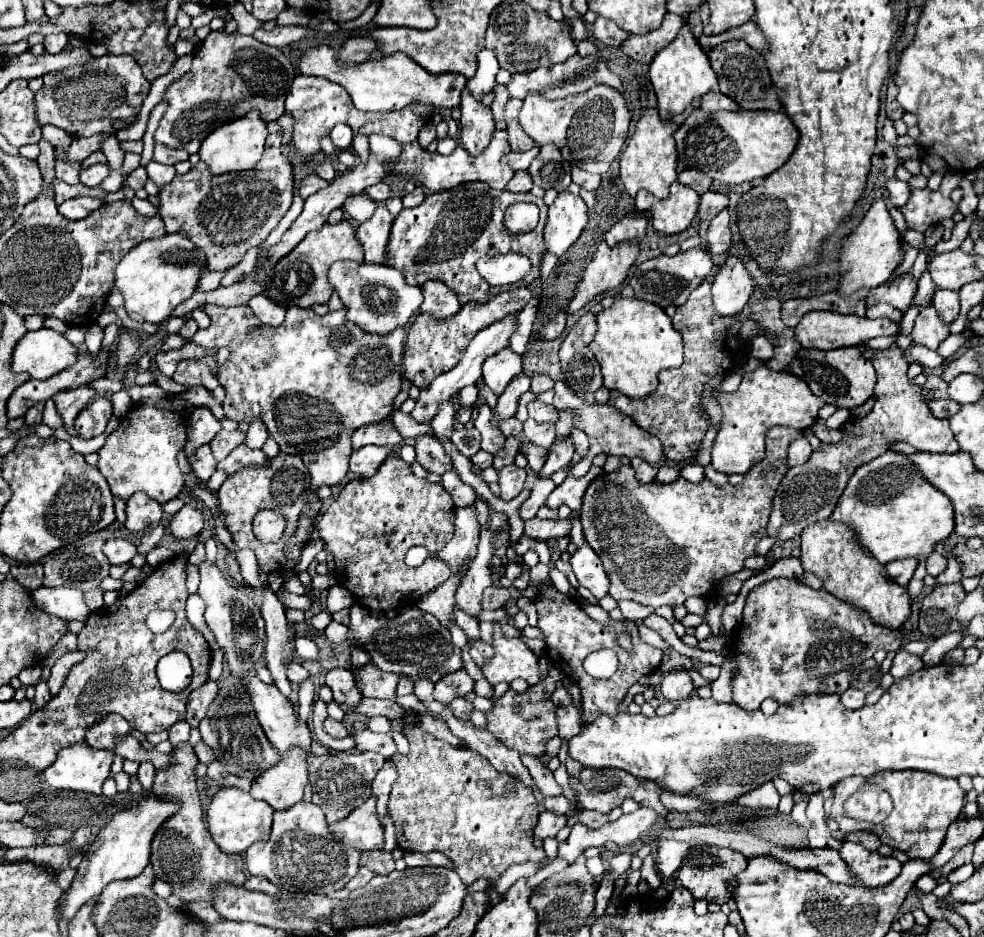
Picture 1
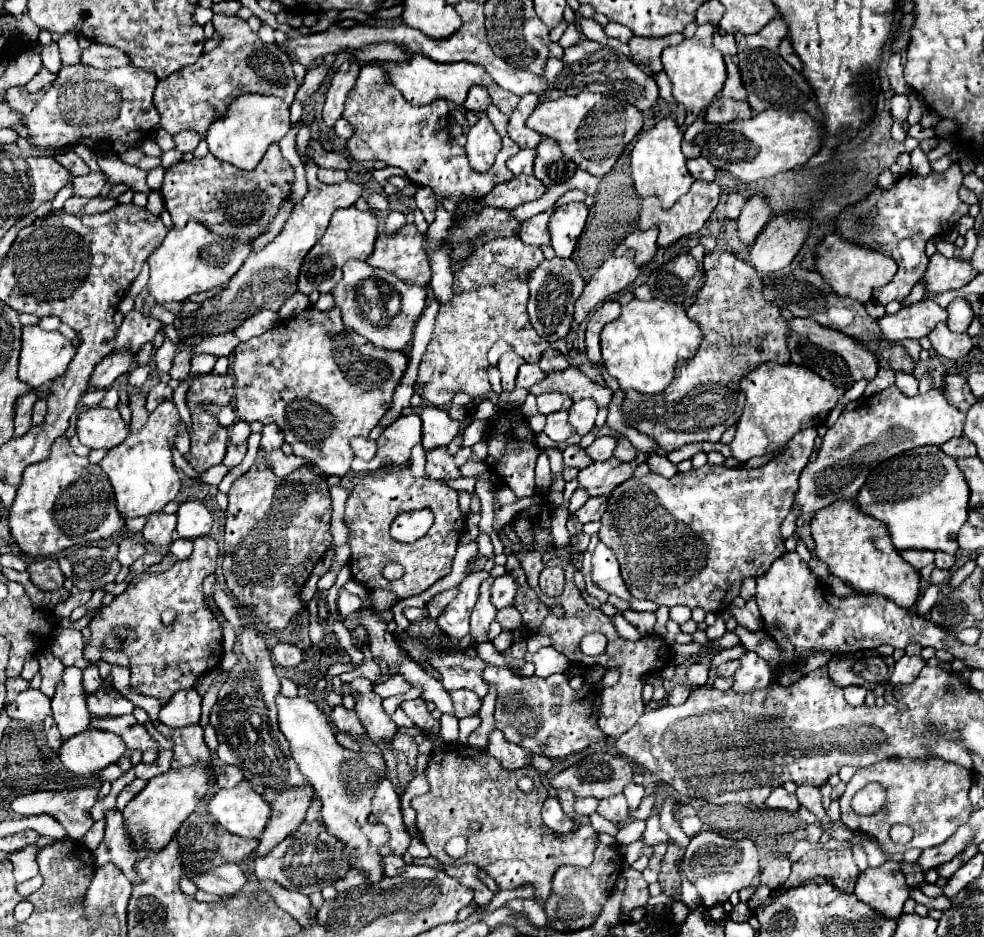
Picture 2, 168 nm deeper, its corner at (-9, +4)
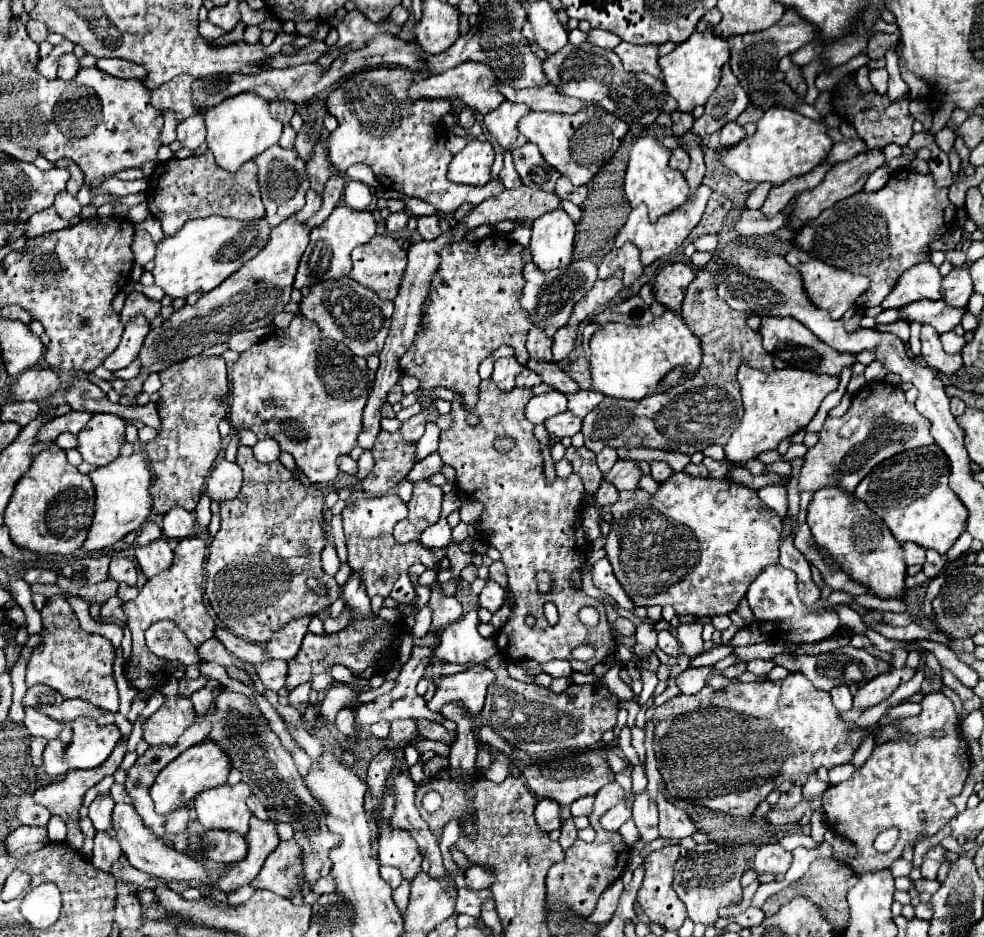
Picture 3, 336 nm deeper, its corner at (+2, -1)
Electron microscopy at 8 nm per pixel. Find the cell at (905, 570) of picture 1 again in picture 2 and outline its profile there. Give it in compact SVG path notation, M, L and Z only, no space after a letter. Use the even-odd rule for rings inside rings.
M904 550L902 558L912 564L916 570L920 570L926 564L934 562L934 552L932 550Z

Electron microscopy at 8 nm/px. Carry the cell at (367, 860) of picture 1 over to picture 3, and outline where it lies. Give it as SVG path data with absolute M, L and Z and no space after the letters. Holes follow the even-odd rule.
M381 867L381 877L391 885L391 889L397 889L403 881L403 875L399 869L393 869L393 867Z

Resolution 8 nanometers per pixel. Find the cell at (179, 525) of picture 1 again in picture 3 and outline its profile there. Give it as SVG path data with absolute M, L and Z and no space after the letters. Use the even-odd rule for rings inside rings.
M173 507L163 517L163 535L167 539L187 539L195 531L195 515L183 507Z

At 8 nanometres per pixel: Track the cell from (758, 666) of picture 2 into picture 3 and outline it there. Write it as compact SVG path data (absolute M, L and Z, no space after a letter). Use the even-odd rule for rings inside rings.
M755 659L747 663L747 671L755 673L755 675L767 675L773 669L773 661L765 661L765 659Z

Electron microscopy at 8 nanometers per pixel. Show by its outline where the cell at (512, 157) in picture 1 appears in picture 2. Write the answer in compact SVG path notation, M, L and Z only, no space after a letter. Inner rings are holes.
M520 150L516 156L508 160L508 168L514 174L532 174L534 158L536 158L536 150Z

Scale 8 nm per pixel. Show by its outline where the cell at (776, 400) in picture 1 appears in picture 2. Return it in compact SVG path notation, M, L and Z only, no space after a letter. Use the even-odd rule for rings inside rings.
M764 362L756 366L742 378L740 386L746 394L746 406L736 426L736 436L730 444L732 456L740 462L778 450L802 428L820 428L828 412L846 392L844 388L836 388L832 382L816 376L816 372L804 366L776 362Z

